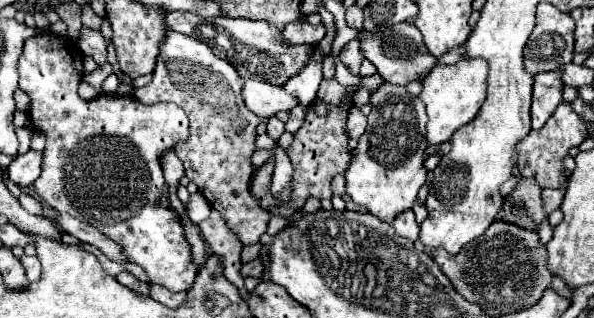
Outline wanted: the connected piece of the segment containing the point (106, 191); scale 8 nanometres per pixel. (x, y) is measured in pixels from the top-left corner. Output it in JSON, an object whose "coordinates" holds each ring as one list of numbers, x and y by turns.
{"coordinates":[[53,33,41,35,49,37,29,37,19,57,19,87,31,97,31,123,47,137,47,147,43,151,43,173,33,183,35,193,49,207,91,223,109,239,123,245,129,261,141,265,147,271,151,283,163,285,175,293,191,289,199,267,193,263,191,247,183,235,179,215,173,209,163,209,159,205,159,197,165,185,161,155,177,141,189,139,189,119,185,111,175,103,143,105,133,95,99,95,91,101,81,99,77,95,77,87,83,73,83,53,67,37,57,37]]}

